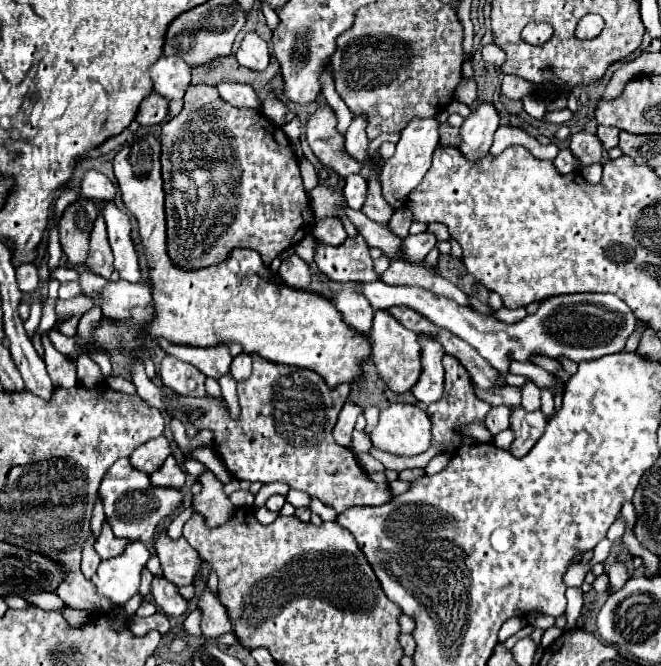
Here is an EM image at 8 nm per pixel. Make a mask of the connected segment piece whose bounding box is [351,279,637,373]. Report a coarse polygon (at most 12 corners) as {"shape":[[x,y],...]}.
{"shape":[[351,283],[373,309],[405,305],[499,373],[535,355],[593,361],[637,317],[615,295],[555,295],[517,323],[415,285]]}

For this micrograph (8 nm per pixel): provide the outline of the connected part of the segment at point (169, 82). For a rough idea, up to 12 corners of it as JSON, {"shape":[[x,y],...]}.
{"shape":[[159,57],[151,65],[153,91],[181,99],[191,67],[181,57]]}

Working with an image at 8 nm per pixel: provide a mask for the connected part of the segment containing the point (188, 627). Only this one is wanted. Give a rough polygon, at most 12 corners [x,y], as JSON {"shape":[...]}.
{"shape":[[201,609],[185,619],[185,631],[193,637],[201,635]]}

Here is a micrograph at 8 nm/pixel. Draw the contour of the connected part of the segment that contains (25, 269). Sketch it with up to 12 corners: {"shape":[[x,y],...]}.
{"shape":[[35,263],[17,267],[17,285],[21,291],[39,287]]}

